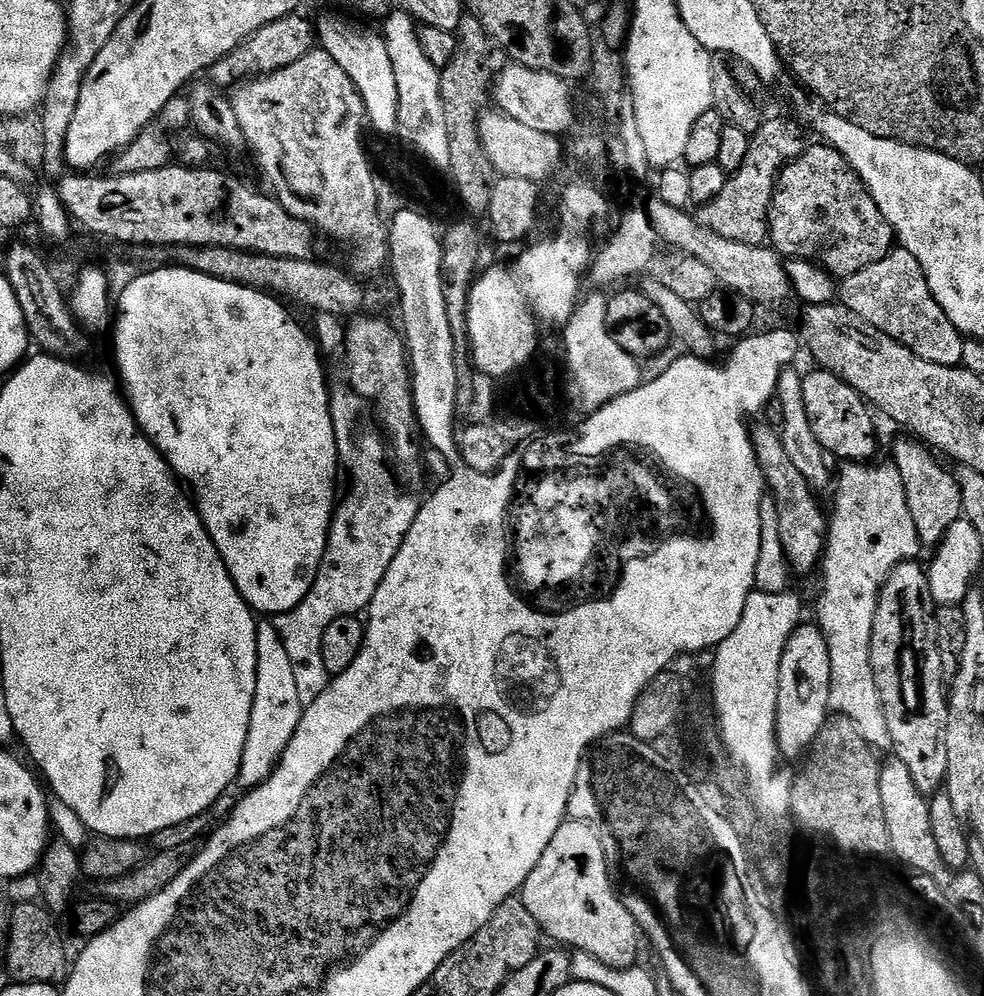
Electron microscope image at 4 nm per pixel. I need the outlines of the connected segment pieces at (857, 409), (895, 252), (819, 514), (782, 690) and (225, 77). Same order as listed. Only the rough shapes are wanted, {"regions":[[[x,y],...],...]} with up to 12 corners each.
{"regions":[[[842,378],[802,382],[814,438],[837,461],[875,461],[873,413]],[[901,246],[843,277],[838,300],[938,366],[965,337]],[[768,424],[750,432],[789,569],[817,571],[828,520]],[[819,623],[790,634],[778,666],[776,746],[803,757],[830,717]],[[283,16],[254,30],[210,69],[211,83],[294,66],[317,47],[315,23]]]}

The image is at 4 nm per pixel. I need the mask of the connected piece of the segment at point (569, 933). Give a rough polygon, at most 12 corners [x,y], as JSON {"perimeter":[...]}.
{"perimeter":[[565,819],[522,889],[541,933],[637,963],[595,828]]}

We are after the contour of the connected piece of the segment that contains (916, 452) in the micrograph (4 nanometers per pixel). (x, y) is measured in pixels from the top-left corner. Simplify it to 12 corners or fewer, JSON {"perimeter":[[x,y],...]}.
{"perimeter":[[915,438],[893,450],[925,549],[962,519],[960,482]]}

